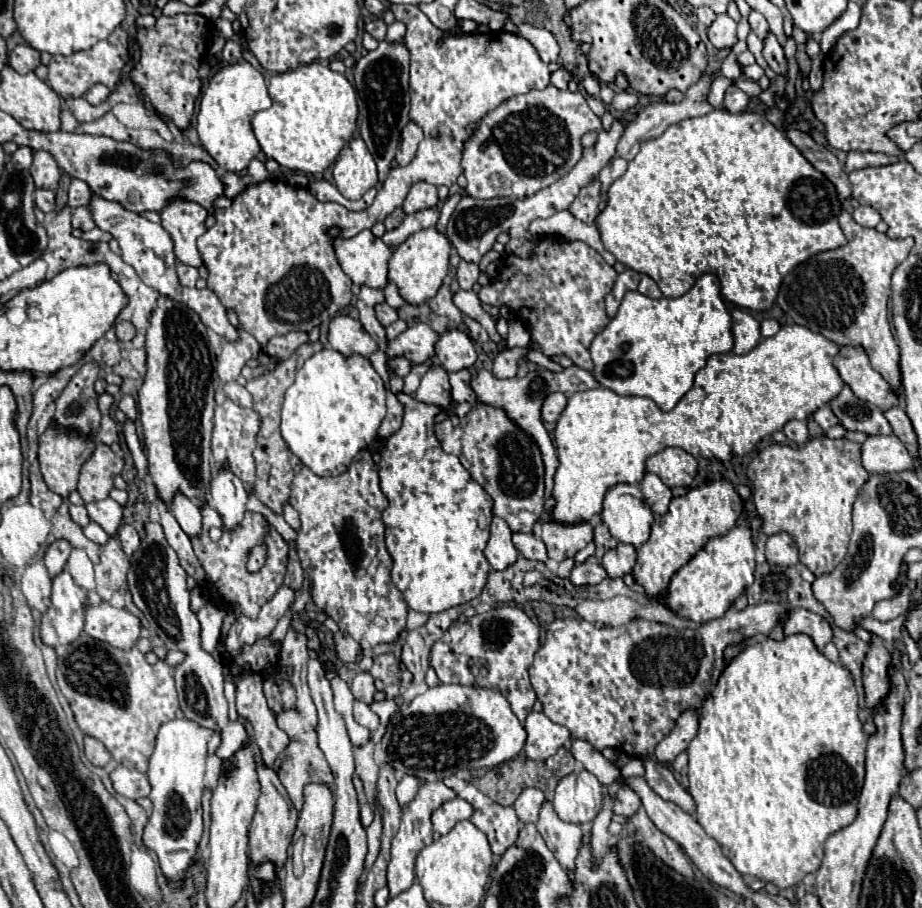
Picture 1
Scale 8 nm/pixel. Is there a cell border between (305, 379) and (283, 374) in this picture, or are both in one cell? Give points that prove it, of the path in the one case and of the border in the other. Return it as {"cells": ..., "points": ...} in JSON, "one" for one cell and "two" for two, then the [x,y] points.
{"cells":"two","points":[[300,459],[290,451],[280,431],[283,400],[286,391],[294,384],[296,373],[301,369],[301,364],[304,364],[314,353],[326,347]]}

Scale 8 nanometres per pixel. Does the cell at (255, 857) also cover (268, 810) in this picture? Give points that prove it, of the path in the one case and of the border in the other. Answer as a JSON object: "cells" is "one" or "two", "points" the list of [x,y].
{"cells":"one","points":[[272,848]]}

